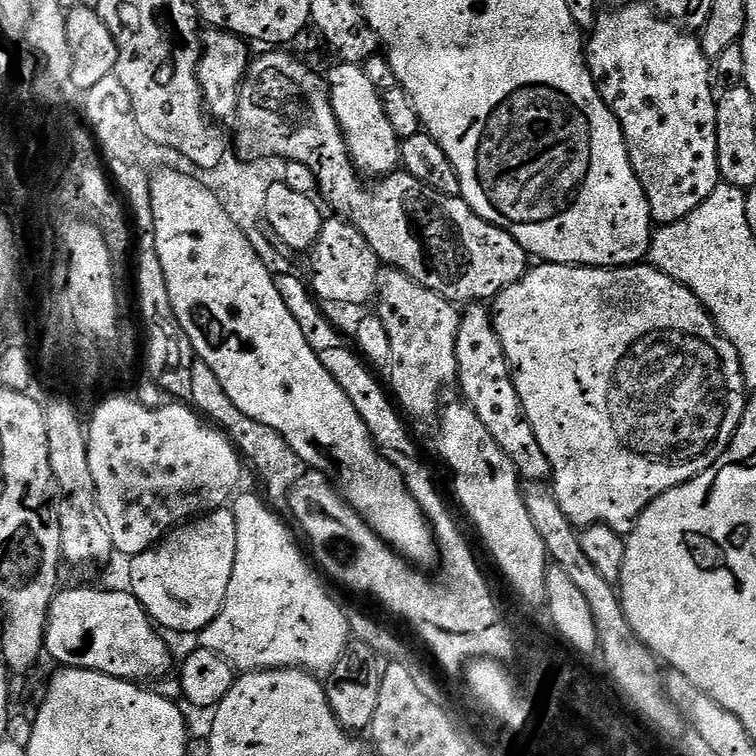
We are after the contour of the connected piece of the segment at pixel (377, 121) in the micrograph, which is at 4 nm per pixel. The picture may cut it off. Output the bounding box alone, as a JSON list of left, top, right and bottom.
[326,63,402,178]

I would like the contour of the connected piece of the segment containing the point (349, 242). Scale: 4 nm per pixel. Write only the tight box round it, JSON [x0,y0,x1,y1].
[311,218,382,305]

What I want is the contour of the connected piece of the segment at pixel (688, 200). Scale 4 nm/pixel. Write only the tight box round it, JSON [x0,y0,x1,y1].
[586,3,722,225]

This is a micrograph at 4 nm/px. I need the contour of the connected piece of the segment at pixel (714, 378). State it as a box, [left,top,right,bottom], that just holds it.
[494,262,750,530]

